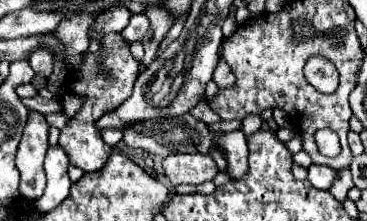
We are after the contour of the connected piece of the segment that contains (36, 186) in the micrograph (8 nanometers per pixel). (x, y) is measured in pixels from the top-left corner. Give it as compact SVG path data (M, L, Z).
M31 112L27 126L23 130L23 138L19 142L17 150L17 170L21 172L21 196L29 200L41 198L45 190L45 170L43 170L43 158L47 154L47 132L49 124L45 122L45 116L39 112Z

